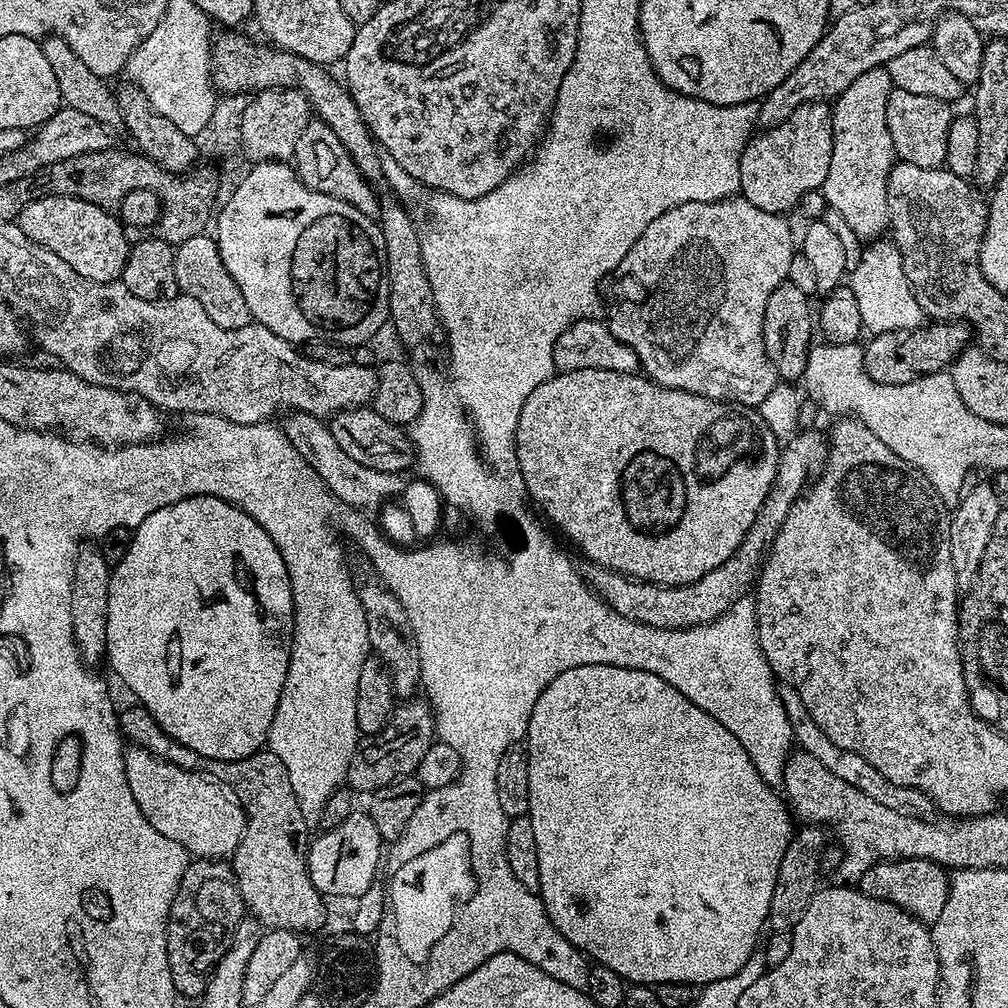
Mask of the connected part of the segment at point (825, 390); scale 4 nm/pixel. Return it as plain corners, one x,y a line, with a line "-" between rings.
818,342
812,345
808,350
806,370
802,377
807,394
816,402
824,402
828,406
837,406
846,414
854,410
855,417
860,419
871,433
876,435
876,383
872,384
870,376
864,376
867,372
865,368
864,349
859,343
854,344
829,344
827,342

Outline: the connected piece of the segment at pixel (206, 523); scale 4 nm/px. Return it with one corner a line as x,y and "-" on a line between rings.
195,496
162,510
154,510
134,529
130,550
111,569
112,577
108,583
108,617
106,618
106,646
104,656
112,672
136,695
135,703
145,708
154,718
156,725
170,738
174,738
189,753
197,752
209,760
241,760
250,754
261,751
267,745
268,731
274,722
274,710
278,710
278,698
286,682
286,670
292,653
292,628
294,622
294,598
290,586
290,574
278,546
240,508
230,502
213,496

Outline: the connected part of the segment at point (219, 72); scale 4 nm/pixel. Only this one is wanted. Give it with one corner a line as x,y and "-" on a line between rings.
236,30
225,32
228,32
225,36
217,35
212,45
212,83
221,93
255,94
257,92
264,92
268,88
300,89
300,91
306,94
311,111
319,119
323,120
326,126
330,126
330,130
334,130
334,134
338,134
338,142
342,142
342,146
346,146
346,150
354,158
354,164
358,166
358,170
364,175
365,180
373,186
379,185
379,180
383,178
384,172
386,172
386,165
379,161
381,149
378,147
378,141
368,128
368,123
362,118
362,114
358,110
351,92
348,91
347,87
339,79
336,81
328,73
331,71
325,65
315,64
306,58
295,56
292,52
277,50
264,42
255,44
254,41
247,40
244,36
239,36
236,33
239,31

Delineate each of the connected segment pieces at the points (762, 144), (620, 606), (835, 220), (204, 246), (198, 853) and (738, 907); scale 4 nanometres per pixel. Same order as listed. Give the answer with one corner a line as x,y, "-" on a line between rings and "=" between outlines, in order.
813,102
798,106
788,118
777,124
765,127
764,132
757,131
744,146
740,159
740,192
760,210
788,214
795,209
804,194
823,189
826,174
830,174
832,157
832,114
833,109
824,102
=
797,431
780,449
780,461
770,494
754,518
754,526
738,546
738,550
718,570
710,570
698,582
671,588
665,584
651,584
648,580
635,580
624,576
613,568
589,567
586,579
593,592
607,602
618,614
634,622
642,622
655,628
693,628
718,618
734,602
738,602
749,591
766,559
766,553
774,542
786,514
809,487
814,474
819,473
828,458
829,441
820,432
=
827,209
822,217
826,226
841,239
845,247
846,268
850,272
850,286
854,290
854,298
858,298
858,310
862,314
862,322
869,333
908,332
912,328
921,327
926,317
922,306
918,306
918,298
914,298
910,282
906,278
906,270
902,270
902,254
888,238
876,238
862,253
862,240
850,229
846,220
837,211
=
201,234
194,238
186,238
186,242
175,245
175,249
174,274
183,295
199,302
202,310
206,310
206,314
210,314
212,321
222,326
222,330
238,330
253,323
250,306
246,306
242,290
226,270
216,241
211,235
=
128,746
124,750
126,782
146,822
158,834
181,844
193,857
205,860
231,857
248,825
240,800
222,781
184,767
183,763
166,762
145,748
=
597,666
595,668
566,670
563,676
554,678
554,682
550,682
550,686
546,686
546,690
542,690
542,694
538,694
538,702
534,702
534,710
530,714
526,747
528,749
528,769
530,770
530,806
527,816
530,818
530,823
534,825
534,842
538,842
538,878
540,879
538,895
554,927
589,961
614,970
614,974
618,974
624,981
632,984
655,986
666,982
678,982
679,984
703,986
717,982
720,978
730,978
732,974
737,974
738,970
745,966
746,960
750,958
752,953
757,951
758,945
761,943
760,931
765,931
768,923
770,898
774,898
774,882
778,882
778,866
782,862
782,854
786,854
786,846
791,842
794,835
794,827
792,828
794,816
789,805
785,803
777,789
767,787
764,781
757,777
756,767
750,763
746,750
740,748
739,742
734,740
730,733
724,731
724,727
717,724
714,718
710,718
706,714
706,710
694,708
691,702
684,698
683,694
674,690
674,686
661,684
657,676
647,675
642,670
634,670
633,668

